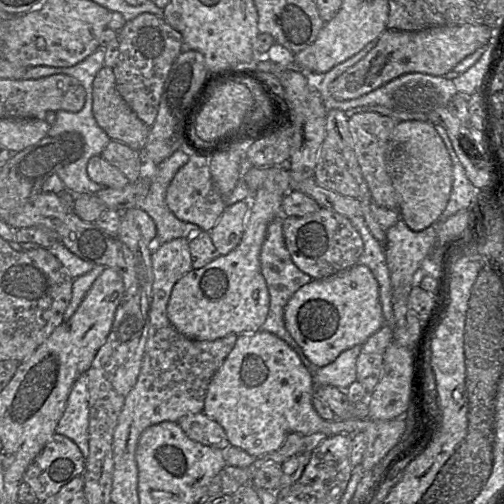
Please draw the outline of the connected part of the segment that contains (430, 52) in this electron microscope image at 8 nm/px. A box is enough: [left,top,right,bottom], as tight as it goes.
[331,24,494,101]

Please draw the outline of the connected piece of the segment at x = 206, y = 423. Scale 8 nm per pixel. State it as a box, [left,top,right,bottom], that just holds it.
[176,412,230,450]

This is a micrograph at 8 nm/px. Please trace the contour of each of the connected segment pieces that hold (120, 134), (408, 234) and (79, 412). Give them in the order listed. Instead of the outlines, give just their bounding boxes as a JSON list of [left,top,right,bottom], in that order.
[[92,66,149,151],[384,219,439,289],[55,372,88,459]]

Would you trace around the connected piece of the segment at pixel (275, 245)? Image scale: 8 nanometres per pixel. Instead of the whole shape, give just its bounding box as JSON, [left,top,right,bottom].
[260,216,316,372]

